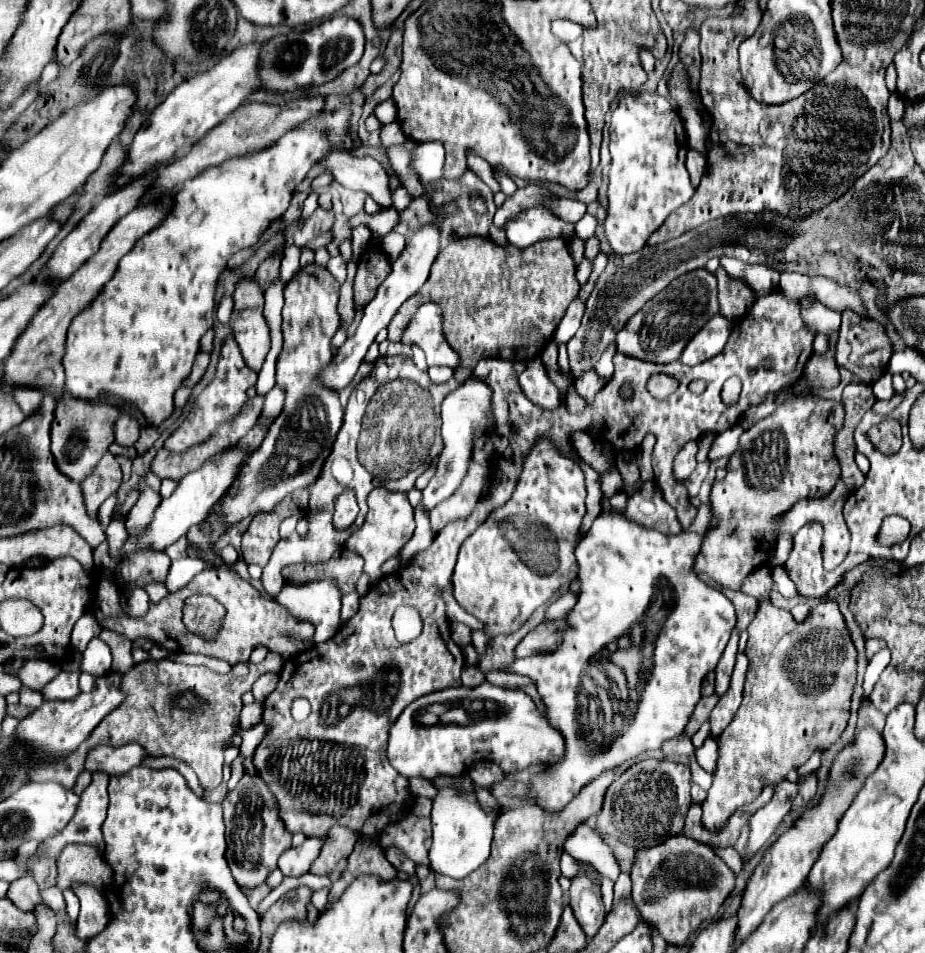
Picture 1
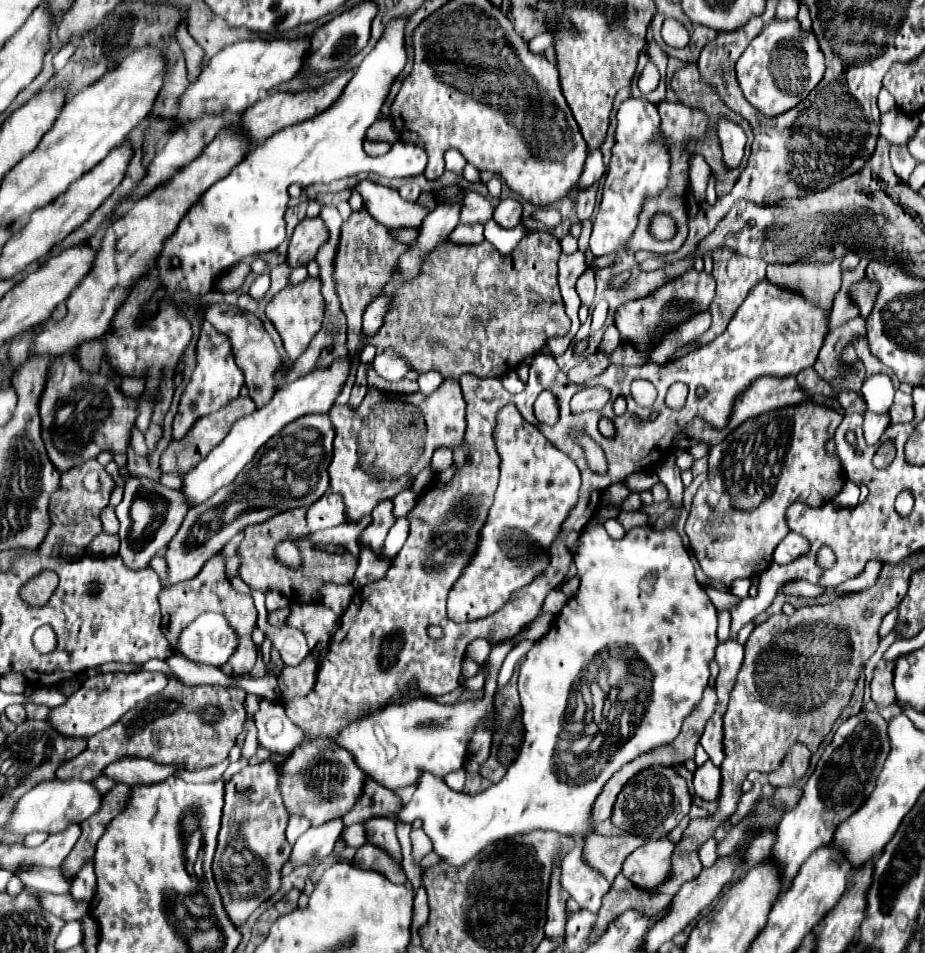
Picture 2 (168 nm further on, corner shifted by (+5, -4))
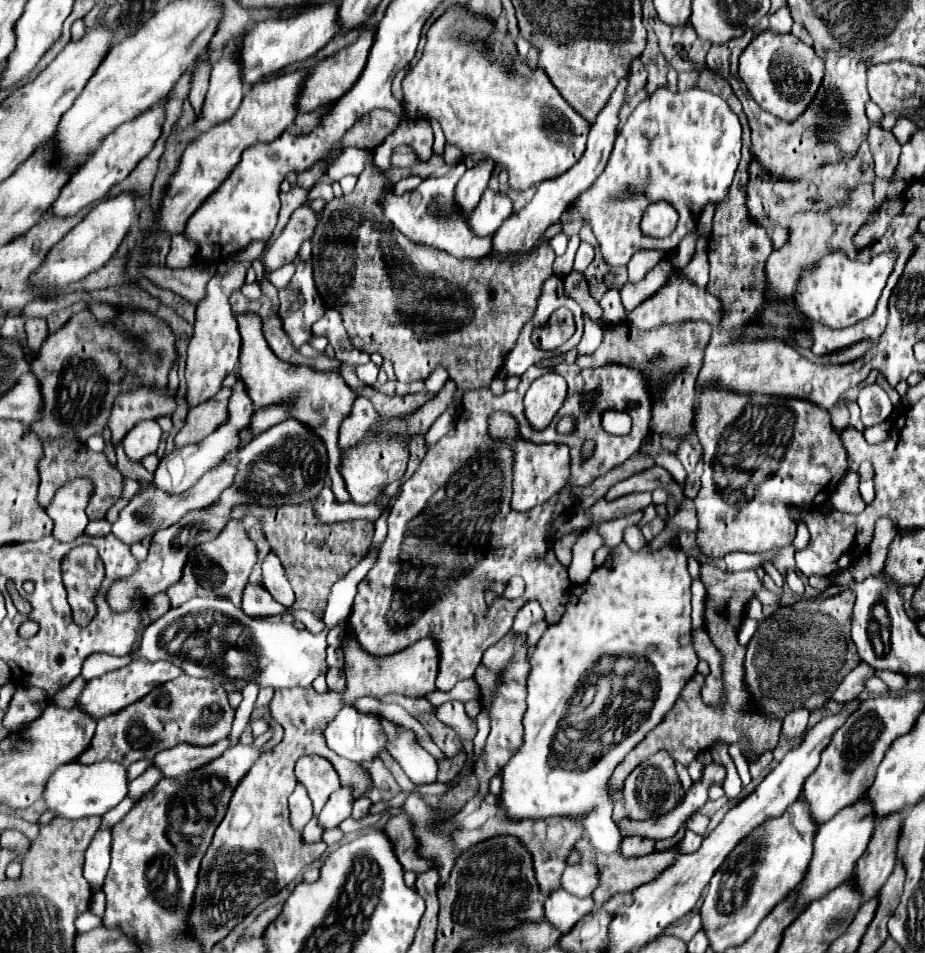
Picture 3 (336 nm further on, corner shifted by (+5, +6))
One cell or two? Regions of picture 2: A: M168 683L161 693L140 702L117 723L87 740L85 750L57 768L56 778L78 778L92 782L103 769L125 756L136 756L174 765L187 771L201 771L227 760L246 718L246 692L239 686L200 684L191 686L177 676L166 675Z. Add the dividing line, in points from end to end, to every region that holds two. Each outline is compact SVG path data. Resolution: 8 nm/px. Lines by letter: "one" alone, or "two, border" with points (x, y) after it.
A: one

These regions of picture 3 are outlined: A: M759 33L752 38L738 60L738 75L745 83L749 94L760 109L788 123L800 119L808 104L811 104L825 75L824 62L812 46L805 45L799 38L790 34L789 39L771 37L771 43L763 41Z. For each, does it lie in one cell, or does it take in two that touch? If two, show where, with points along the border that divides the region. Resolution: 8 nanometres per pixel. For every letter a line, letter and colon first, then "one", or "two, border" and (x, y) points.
A: one

